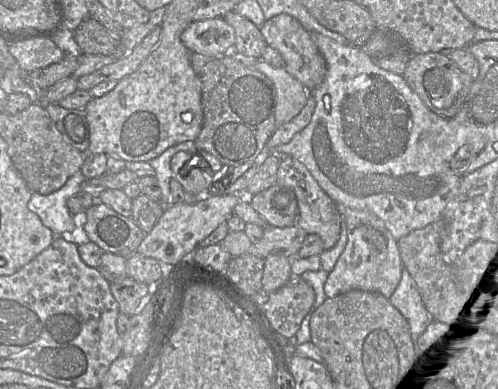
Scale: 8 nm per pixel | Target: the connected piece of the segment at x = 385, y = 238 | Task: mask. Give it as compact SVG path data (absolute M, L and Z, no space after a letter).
M339 207L342 218L347 225L348 241L324 284L327 298L350 290L362 290L380 293L389 299L402 276L403 263L398 241L385 227L383 221L372 212Z

